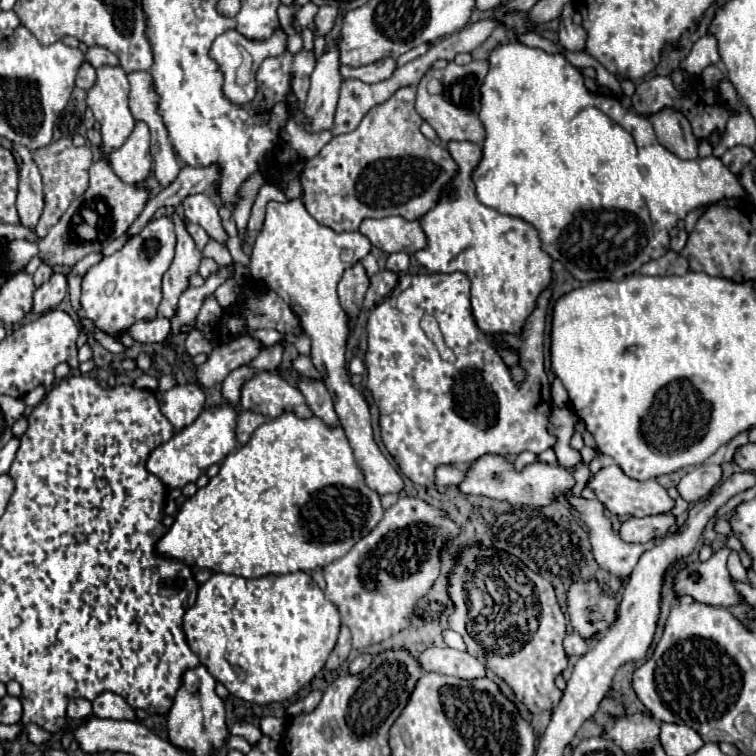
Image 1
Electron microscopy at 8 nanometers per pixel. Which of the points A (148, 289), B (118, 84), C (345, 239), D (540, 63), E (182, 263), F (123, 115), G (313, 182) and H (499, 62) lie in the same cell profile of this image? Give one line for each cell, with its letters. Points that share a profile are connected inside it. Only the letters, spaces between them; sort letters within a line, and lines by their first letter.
A
B F
C
D H
E
G

